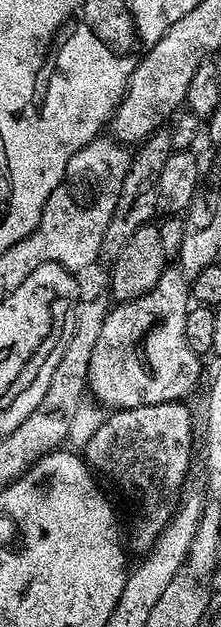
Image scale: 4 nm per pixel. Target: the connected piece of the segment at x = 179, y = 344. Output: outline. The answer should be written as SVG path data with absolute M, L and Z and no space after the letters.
M167 266L160 274L160 282L156 282L148 294L135 300L115 303L100 326L100 334L92 350L92 362L88 366L86 379L89 395L94 395L93 399L99 405L110 410L173 400L182 402L187 399L185 396L192 395L202 376L203 361L192 350L192 346L188 346L188 338L184 338L184 318L191 307L188 277L177 266Z

